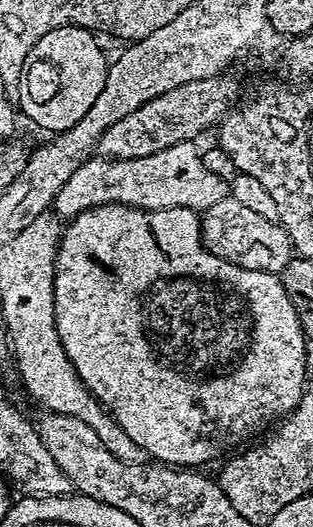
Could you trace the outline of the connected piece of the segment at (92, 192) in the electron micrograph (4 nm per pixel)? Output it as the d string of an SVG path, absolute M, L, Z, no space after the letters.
M156 152L154 158L146 156L138 159L114 160L101 156L92 156L82 163L68 178L54 198L53 209L62 218L71 218L82 210L94 205L105 205L109 198L120 198L120 204L128 200L128 206L138 209L157 209L159 204L168 204L174 209L174 202L180 202L180 196L174 192L182 186L178 178L176 154Z

